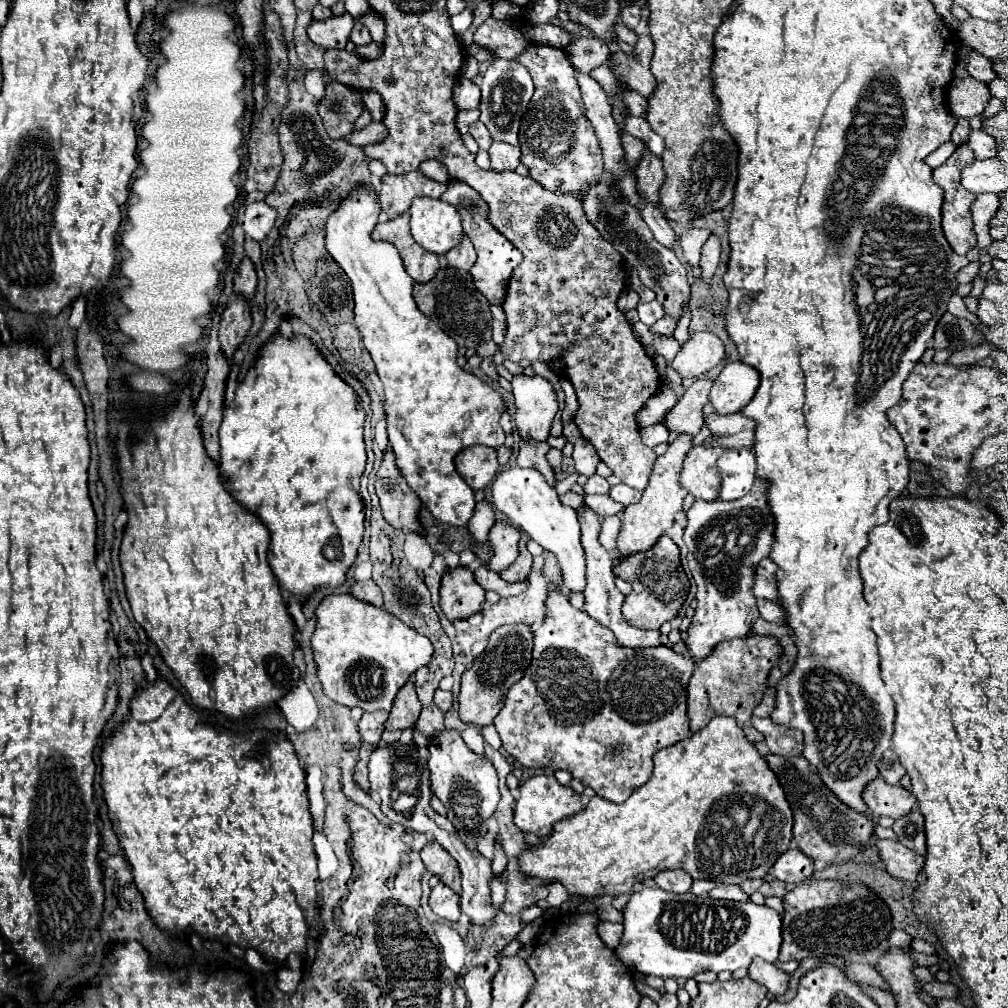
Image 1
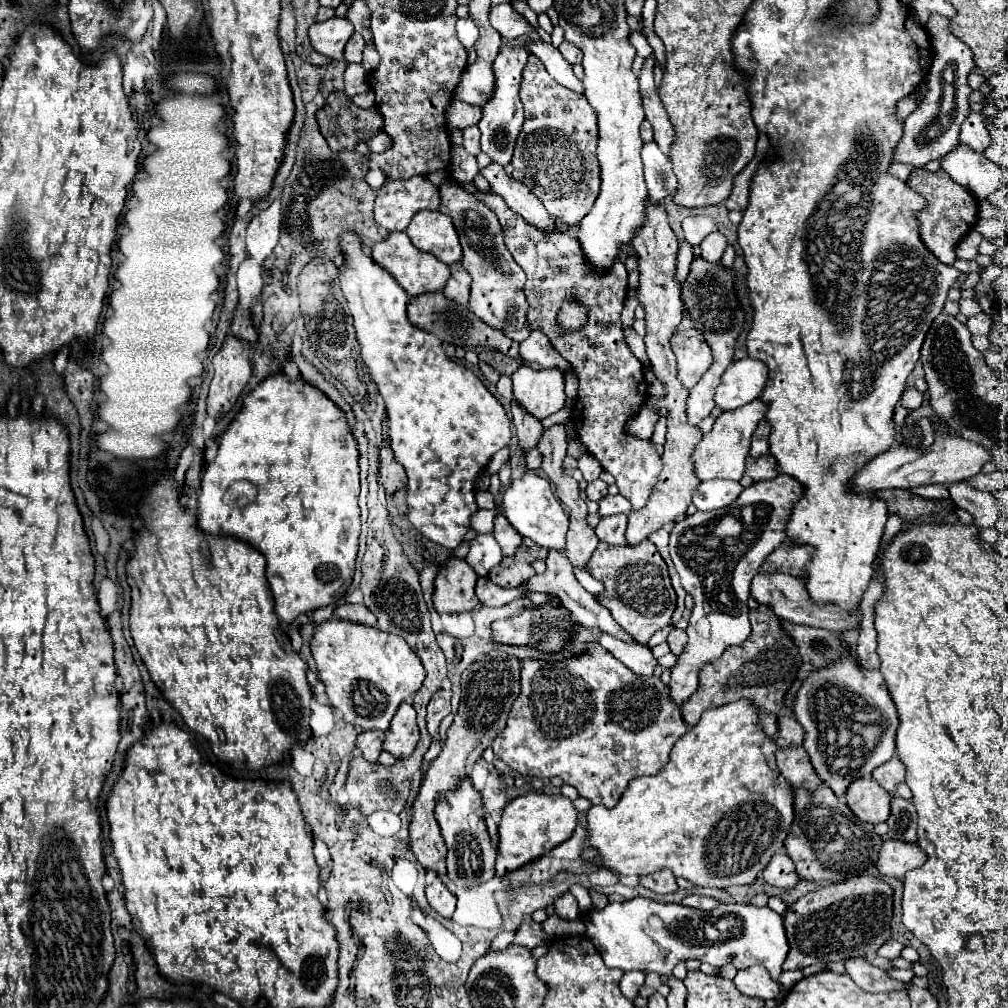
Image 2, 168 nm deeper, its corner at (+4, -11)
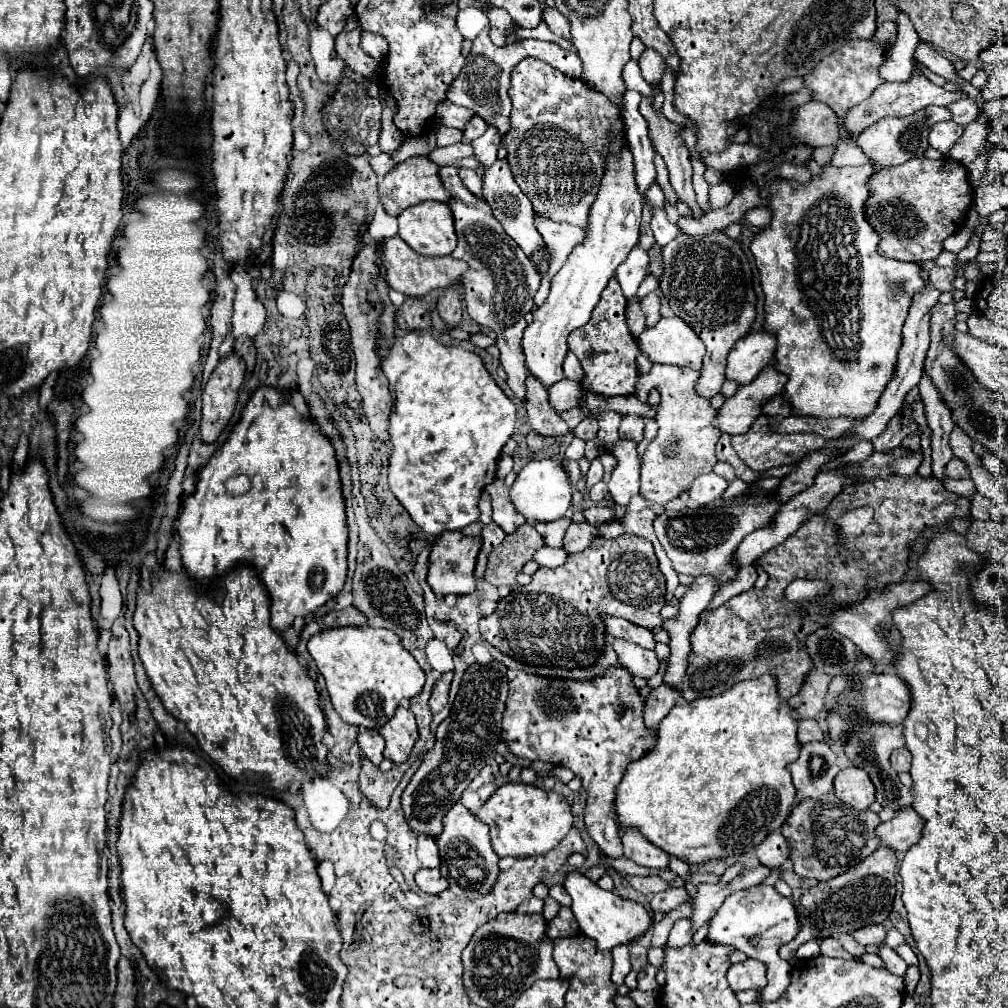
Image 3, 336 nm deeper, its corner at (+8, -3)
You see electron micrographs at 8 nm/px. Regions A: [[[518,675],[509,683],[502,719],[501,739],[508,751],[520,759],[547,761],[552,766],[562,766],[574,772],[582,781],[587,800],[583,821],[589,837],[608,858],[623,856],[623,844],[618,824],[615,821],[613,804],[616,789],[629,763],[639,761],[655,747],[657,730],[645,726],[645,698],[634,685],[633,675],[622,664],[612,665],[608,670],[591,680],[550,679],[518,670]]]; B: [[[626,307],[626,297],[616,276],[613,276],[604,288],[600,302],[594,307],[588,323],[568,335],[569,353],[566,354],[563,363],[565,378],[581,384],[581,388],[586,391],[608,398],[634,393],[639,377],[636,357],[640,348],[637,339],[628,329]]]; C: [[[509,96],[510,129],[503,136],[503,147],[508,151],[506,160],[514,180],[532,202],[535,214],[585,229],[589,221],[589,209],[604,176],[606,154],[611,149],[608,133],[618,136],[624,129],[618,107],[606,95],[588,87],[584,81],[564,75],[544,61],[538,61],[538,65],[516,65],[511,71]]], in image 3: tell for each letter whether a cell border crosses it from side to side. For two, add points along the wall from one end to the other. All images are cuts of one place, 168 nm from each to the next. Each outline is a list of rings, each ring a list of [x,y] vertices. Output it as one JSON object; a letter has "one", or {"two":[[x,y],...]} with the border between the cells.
{"A":"one","B":{"two":[[569,352],[572,352],[579,360],[583,373],[581,383]]},"C":"one"}

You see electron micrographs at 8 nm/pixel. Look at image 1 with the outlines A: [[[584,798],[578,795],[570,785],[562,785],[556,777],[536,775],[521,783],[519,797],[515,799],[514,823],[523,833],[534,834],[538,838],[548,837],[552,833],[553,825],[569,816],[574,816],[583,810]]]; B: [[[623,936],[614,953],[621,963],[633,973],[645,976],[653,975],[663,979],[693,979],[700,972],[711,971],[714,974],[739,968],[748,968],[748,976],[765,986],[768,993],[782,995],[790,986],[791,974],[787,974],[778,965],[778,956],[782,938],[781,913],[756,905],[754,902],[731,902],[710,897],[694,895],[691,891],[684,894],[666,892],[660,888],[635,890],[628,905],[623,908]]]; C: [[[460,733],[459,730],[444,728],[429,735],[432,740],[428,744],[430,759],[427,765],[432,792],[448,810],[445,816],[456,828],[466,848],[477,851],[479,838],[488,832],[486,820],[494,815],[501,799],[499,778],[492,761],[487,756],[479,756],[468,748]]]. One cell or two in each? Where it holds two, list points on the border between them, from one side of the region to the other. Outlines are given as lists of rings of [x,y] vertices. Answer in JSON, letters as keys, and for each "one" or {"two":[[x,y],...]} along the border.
{"A":"one","B":{"two":[[777,963],[756,956],[749,963],[748,967]]},"C":"one"}

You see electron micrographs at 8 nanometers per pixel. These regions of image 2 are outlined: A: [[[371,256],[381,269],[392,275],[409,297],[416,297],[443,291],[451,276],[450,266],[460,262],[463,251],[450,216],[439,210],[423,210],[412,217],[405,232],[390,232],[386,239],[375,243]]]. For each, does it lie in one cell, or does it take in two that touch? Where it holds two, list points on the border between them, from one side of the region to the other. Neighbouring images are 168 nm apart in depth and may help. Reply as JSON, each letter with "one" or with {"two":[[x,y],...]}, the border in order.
{"A":{"two":[[405,231],[409,240],[417,248],[424,252],[430,252],[449,266]]}}

